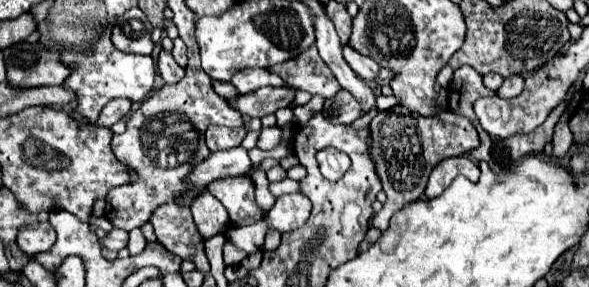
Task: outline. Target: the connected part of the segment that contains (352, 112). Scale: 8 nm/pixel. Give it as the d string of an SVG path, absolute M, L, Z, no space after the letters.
M340 90L340 94L336 94L334 98L324 102L322 114L332 124L352 124L356 118L362 116L362 110L360 110L360 104L356 102L356 98L352 98L352 94L348 94L348 90Z

